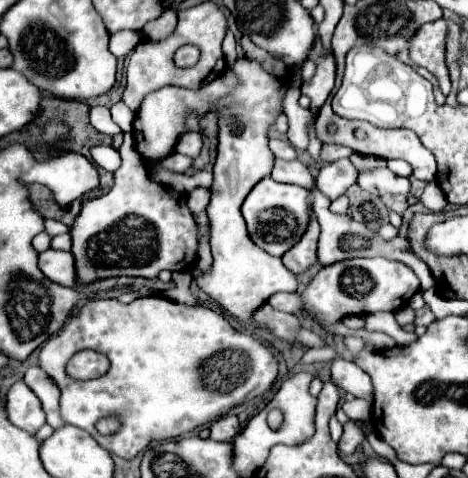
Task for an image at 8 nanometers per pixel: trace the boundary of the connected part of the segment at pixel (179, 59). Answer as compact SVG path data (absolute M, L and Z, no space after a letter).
M186 45L177 50L175 54L175 64L178 67L191 67L198 61L198 49L192 45Z

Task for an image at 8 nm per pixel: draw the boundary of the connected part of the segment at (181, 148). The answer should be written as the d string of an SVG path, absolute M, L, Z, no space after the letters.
M184 133L176 143L176 151L188 157L196 157L200 153L200 147L202 147L200 133Z

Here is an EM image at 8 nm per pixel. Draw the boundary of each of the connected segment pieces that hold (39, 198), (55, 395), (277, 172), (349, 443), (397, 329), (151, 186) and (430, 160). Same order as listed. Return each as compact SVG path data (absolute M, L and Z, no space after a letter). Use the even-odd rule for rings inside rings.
M32 185L32 187L28 187L28 189L30 189L30 201L32 201L32 205L36 207L36 211L38 211L42 217L46 217L46 219L58 219L58 221L62 221L64 225L68 225L68 219L76 217L76 215L70 211L70 209L76 209L76 203L70 205L68 209L60 211L60 207L56 205L56 201L52 199L50 191L48 191L44 185Z
M34 365L34 367L28 367L26 375L24 375L24 383L38 395L38 399L42 401L42 409L46 413L46 423L52 425L54 429L60 429L64 427L64 419L60 415L60 389L56 387L54 379L48 377L48 373Z
M276 159L270 177L272 177L274 181L280 181L280 183L300 185L300 187L304 187L304 189L308 189L308 191L316 189L314 177L310 175L308 167L302 165L298 159L294 159L294 161L282 161L282 159Z
M348 421L348 423L344 425L344 433L342 433L340 441L338 441L338 451L340 451L340 455L344 455L344 457L346 457L346 455L352 455L362 441L364 441L364 433L362 433L352 421Z
M377 312L366 316L366 327L368 331L382 331L388 333L398 345L406 345L412 343L412 339L416 341L416 333L406 333L394 319L393 312Z
M124 133L124 143L118 151L122 157L122 165L116 171L114 187L106 195L86 201L82 205L80 217L76 217L70 229L78 285L120 275L150 279L158 277L162 269L178 271L180 265L176 263L180 263L184 257L186 271L192 269L196 261L198 223L194 221L194 215L186 205L186 195L158 185L148 177L146 161L136 151L132 133ZM128 215L138 215L150 223L128 223Z
M332 95L328 97L328 101L322 105L318 117L316 117L316 123L314 123L314 131L316 131L316 137L322 141L322 143L336 143L336 145L346 145L350 149L354 149L356 153L360 155L374 155L374 157L382 157L382 159L404 159L412 165L414 169L414 177L416 179L422 179L422 181L434 181L436 179L436 159L434 155L424 149L424 145L420 143L420 139L414 135L414 132L409 129L378 129L366 121L352 121L352 119L342 119L338 117L332 107L330 107L330 99ZM328 123L334 123L338 127L338 133L330 135L326 133L326 125ZM354 129L364 129L366 131L366 139L356 139L354 137Z

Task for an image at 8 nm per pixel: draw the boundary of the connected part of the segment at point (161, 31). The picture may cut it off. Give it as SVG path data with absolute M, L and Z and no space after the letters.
M166 9L156 21L146 23L146 27L142 29L142 35L150 41L160 41L164 37L168 37L176 27L176 13L172 9Z

